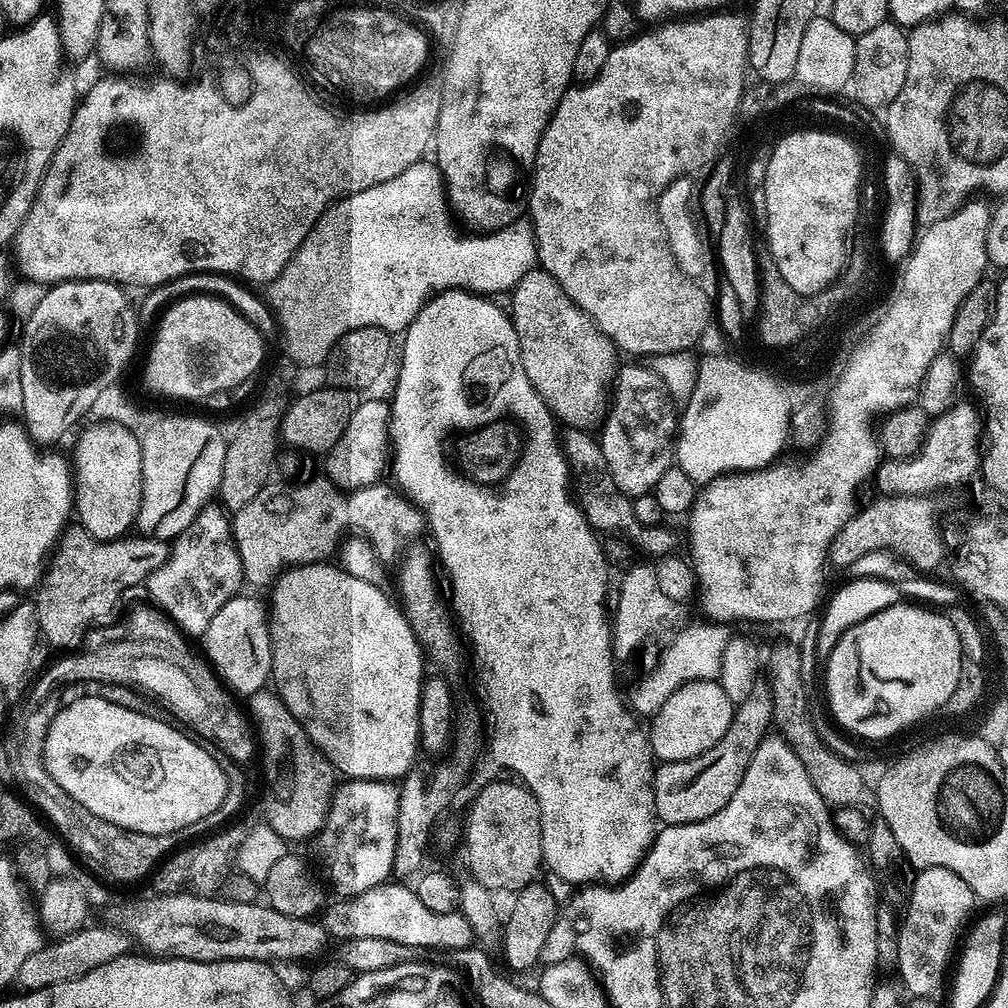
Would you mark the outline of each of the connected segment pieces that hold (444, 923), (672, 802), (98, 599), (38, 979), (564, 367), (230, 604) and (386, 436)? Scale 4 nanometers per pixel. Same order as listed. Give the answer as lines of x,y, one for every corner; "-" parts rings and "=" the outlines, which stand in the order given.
385,882
366,890
357,896
333,899
333,904
329,903
323,909
322,923
331,939
339,942
342,940
353,940
354,938
390,938
390,942
402,942
402,946
410,946
417,950
423,948
453,948
459,950
469,947
473,943
474,937
470,930
470,922
466,922
463,912
457,910
450,914
434,914
434,910
426,910
418,898
418,894
407,883
396,882
392,884
=
758,682
746,700
735,705
726,734
722,734
722,738
710,746
710,750
689,760
664,762
656,768
652,785
657,821
664,826
693,824
718,814
718,810
722,810
730,798
734,798
734,790
738,790
746,774
746,766
750,766
750,758
754,758
754,750
758,750
772,727
772,695
767,683
=
79,526
65,527
61,537
56,542
54,551
43,569
34,592
36,605
36,623
41,637
44,636
56,648
72,650
79,645
84,636
97,626
108,626
112,623
112,615
121,607
116,596
125,599
135,584
143,585
162,562
166,562
169,545
163,540
151,540
148,536
125,534
119,540
95,540
85,528
=
81,927
79,932
71,933
55,942
45,943
18,969
14,984
24,992
42,990
46,986
58,986
58,982
70,982
74,978
82,978
82,974
90,974
90,970
98,970
98,966
106,966
106,962
114,962
114,958
129,955
130,937
119,927
88,928
=
527,272
512,289
510,299
526,378
530,378
557,421
565,420
563,423
570,428
595,429
608,415
610,389
618,375
616,345
548,272
=
237,594
231,596
214,614
210,626
206,626
202,637
203,655
213,671
223,681
233,696
249,698
256,691
262,691
272,678
272,631
270,616
252,596
=
364,400
357,403
349,425
338,442
326,452
327,479
341,490
365,488
377,483
390,468
390,404
384,400

